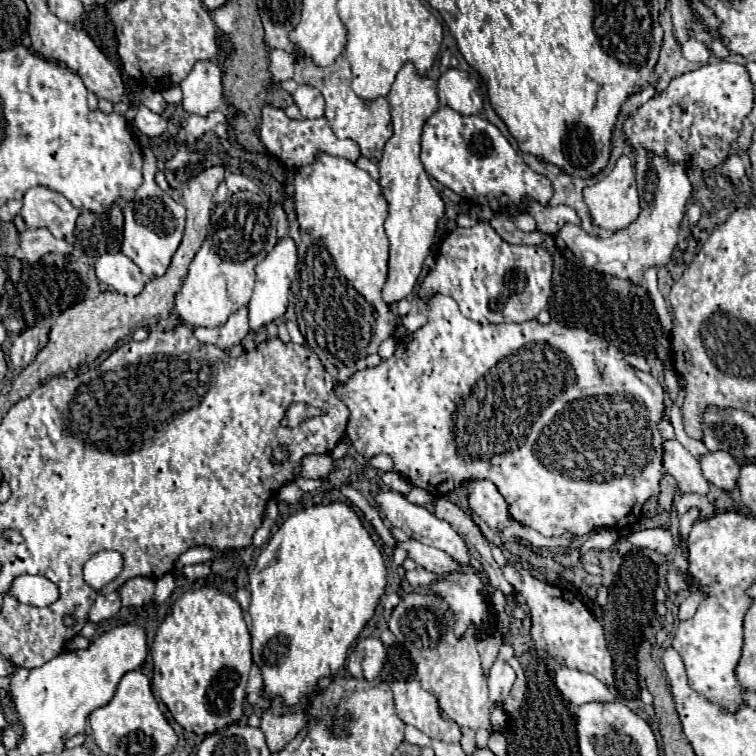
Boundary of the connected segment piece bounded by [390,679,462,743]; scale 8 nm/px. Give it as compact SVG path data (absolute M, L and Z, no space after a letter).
M414 679L393 681L390 684L394 691L394 705L398 717L420 729L432 739L446 743L458 743L462 733L456 723L448 723L440 717L440 707L432 693L424 691L422 685Z

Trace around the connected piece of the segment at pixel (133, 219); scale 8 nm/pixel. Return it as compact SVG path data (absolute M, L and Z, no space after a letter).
M150 149L144 151L144 183L136 189L132 201L124 205L124 241L122 253L130 257L144 275L150 279L160 277L166 273L172 255L176 253L186 221L186 209L172 197L168 197L154 181L156 175L156 157Z

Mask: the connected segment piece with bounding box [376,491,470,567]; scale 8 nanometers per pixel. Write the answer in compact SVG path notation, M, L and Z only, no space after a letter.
M380 491L380 495L376 497L380 509L386 513L388 521L402 529L408 537L424 543L424 545L432 545L436 549L442 549L446 551L448 555L452 555L456 561L460 561L464 567L470 567L470 557L468 557L468 549L466 549L466 543L460 539L460 535L442 519L438 519L434 513L430 513L426 507L420 507L420 505L414 505L410 501L406 501L404 495L396 493L396 491Z

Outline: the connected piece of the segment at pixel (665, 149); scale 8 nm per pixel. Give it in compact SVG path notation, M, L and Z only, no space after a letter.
M712 61L696 71L670 81L666 93L654 95L634 117L624 123L624 133L632 147L642 145L652 155L668 153L672 163L694 165L694 169L712 169L728 157L730 143L738 139L742 119L752 111L754 85L744 65L730 61Z

